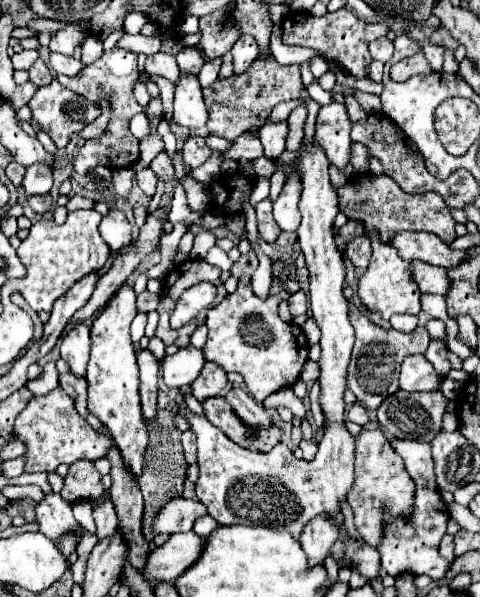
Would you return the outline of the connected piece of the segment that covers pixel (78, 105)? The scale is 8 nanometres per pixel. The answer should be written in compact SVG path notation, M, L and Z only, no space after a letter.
M53 79L49 85L37 89L37 93L29 101L29 109L33 113L33 119L41 125L41 129L53 139L57 149L63 149L69 143L73 133L81 131L85 125L95 121L101 113L101 109L97 105L91 105L89 101L85 101L85 97L79 97L73 91L65 89L63 85L59 85L57 79Z

